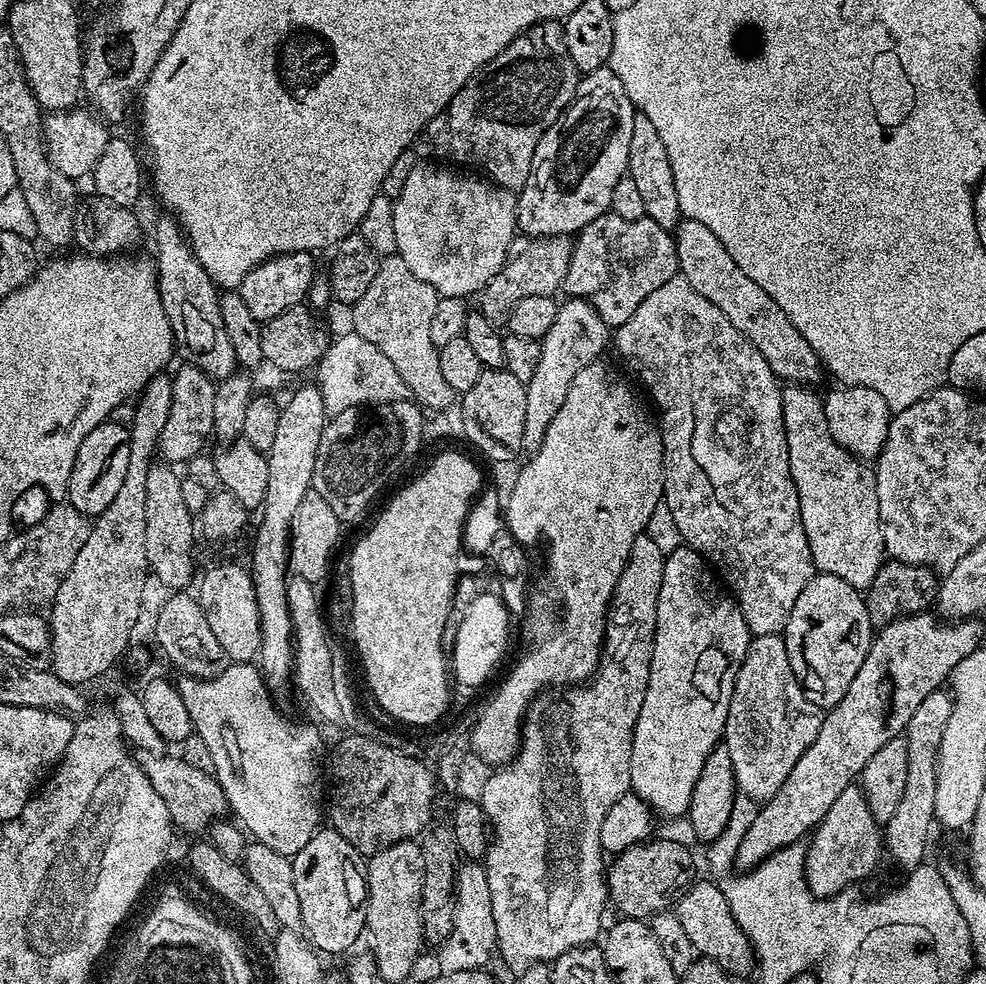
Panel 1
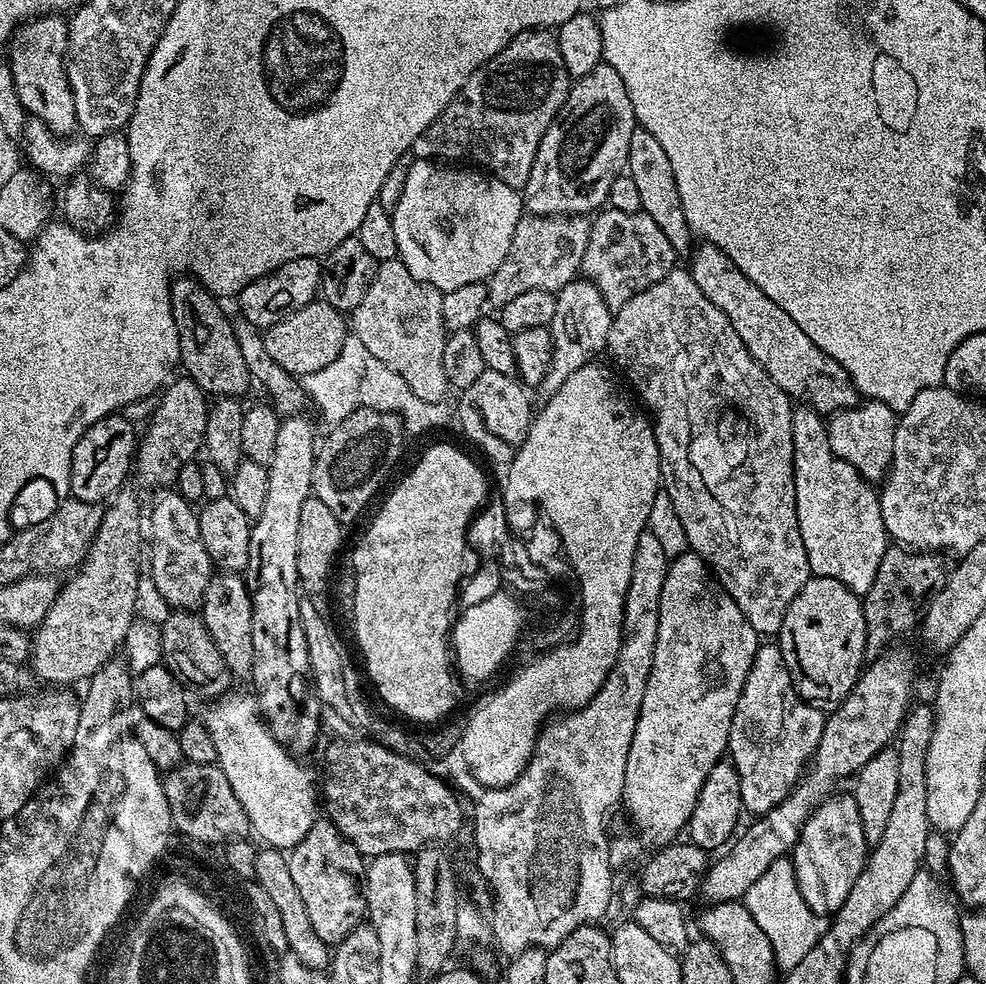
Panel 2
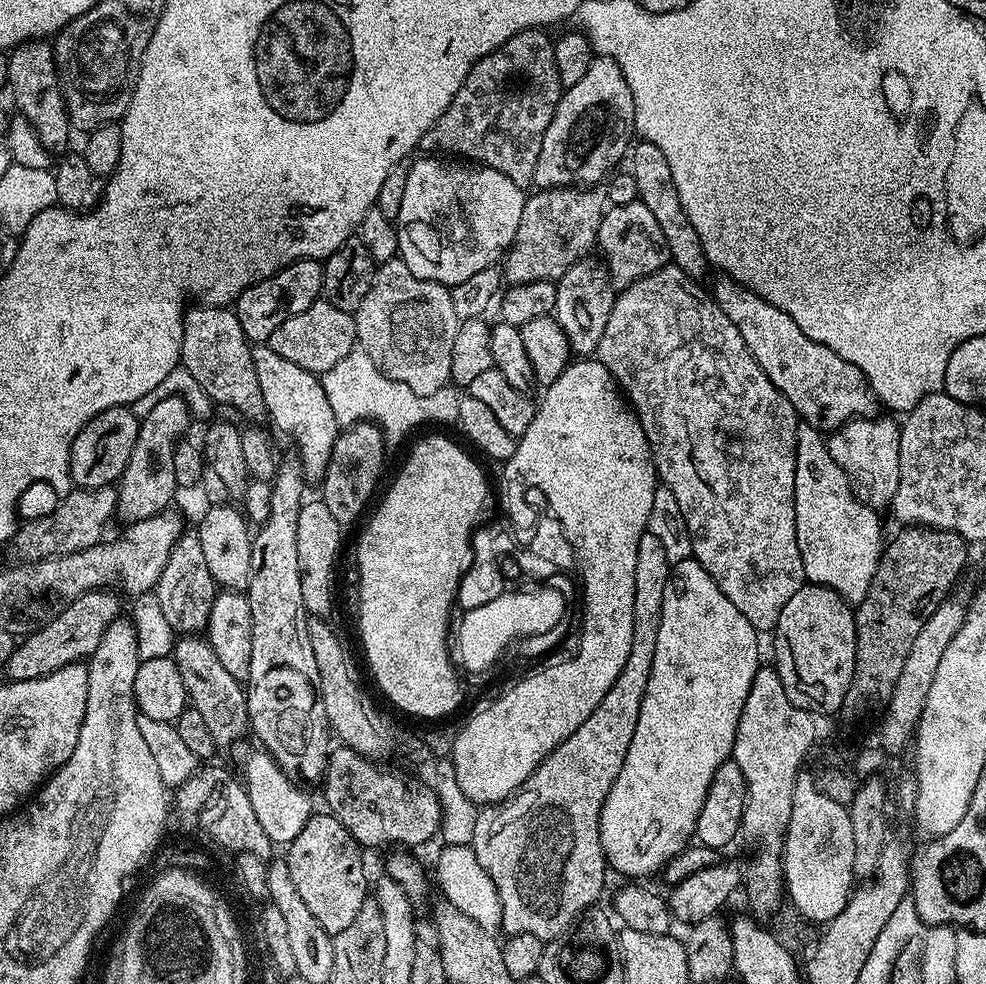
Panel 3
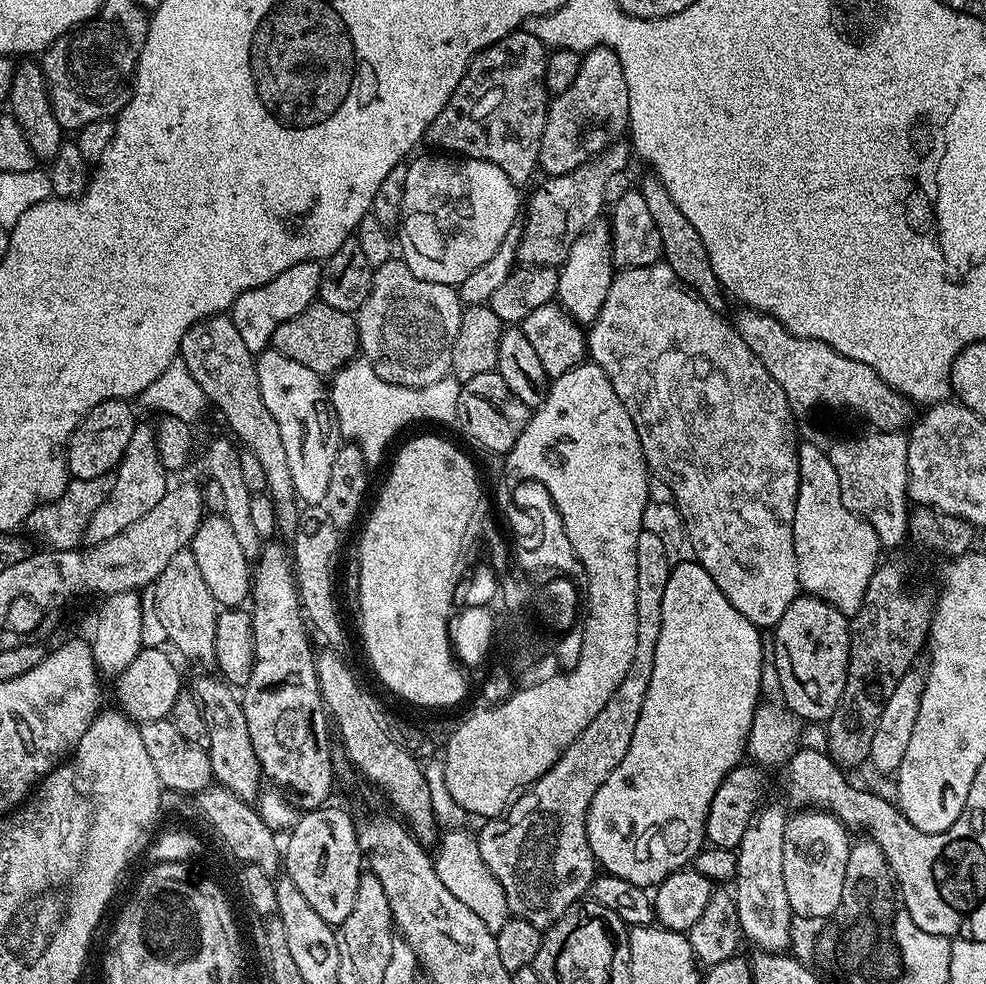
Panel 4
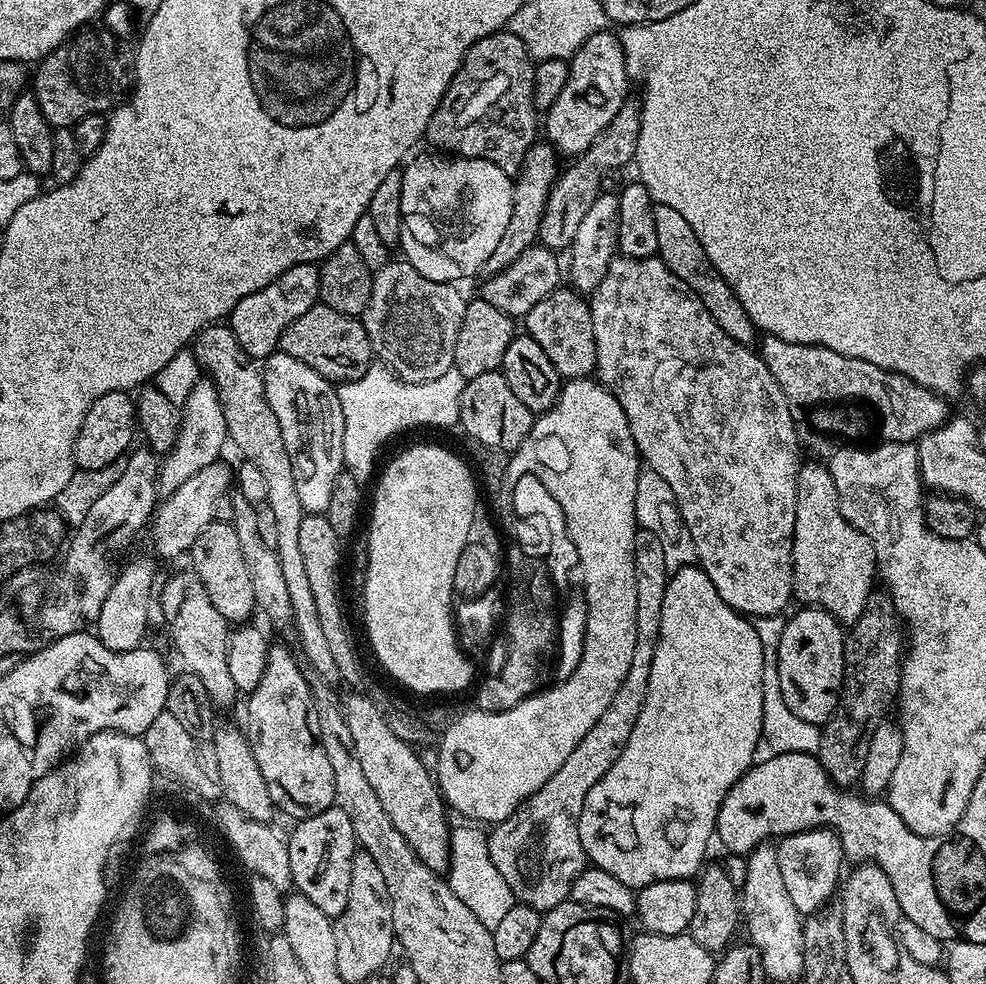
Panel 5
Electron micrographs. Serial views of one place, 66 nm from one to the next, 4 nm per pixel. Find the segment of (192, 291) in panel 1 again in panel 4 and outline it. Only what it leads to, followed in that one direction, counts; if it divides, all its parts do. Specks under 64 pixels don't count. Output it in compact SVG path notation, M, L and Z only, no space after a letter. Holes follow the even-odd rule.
M231 315L208 316L190 326L180 343L179 359L193 375L194 381L201 384L207 403L224 415L225 422L237 436L235 439L247 451L257 455L258 462L266 473L266 494L274 502L277 531L290 538L299 524L300 506L290 466L287 465L286 450L282 445L278 424L274 422L274 414L270 414L270 410L266 410L266 402L262 402L256 356L246 350Z

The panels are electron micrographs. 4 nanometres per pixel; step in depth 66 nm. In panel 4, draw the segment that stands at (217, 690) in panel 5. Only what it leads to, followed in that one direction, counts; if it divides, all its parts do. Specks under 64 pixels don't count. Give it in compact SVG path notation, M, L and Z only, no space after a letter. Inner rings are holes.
M191 550L174 554L174 558L166 562L166 570L162 570L162 574L157 578L154 591L156 591L156 616L160 619L160 628L168 635L169 642L186 659L211 665L216 659L214 626L218 605L214 594L210 594L210 586L206 586L206 581L202 579L198 562L194 562Z

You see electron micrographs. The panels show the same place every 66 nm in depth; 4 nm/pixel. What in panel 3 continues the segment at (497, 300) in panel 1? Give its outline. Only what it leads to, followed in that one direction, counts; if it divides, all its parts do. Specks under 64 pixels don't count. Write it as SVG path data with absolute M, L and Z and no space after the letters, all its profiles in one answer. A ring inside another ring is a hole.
M600 186L536 190L525 199L514 242L502 257L502 276L509 285L557 281L593 251L598 226L606 211L606 192Z

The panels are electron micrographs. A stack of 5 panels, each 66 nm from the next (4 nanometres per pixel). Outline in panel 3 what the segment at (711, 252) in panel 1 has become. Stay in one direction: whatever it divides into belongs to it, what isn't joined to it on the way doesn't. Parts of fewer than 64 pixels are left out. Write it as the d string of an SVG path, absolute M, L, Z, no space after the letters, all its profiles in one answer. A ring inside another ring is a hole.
M720 278L720 281L710 288L710 295L722 310L722 314L726 314L726 318L730 318L734 326L738 326L738 334L742 334L742 342L746 342L746 350L750 350L754 362L758 362L766 378L770 378L770 382L774 382L774 386L778 386L778 390L786 394L790 406L794 406L797 417L803 423L821 430L835 430L850 420L877 415L878 401L872 393L872 387L868 385L866 374L862 374L862 370L858 370L854 362L846 362L842 354L834 354L830 346L822 346L820 340L813 340L786 308L770 306L766 298L758 298L758 294L727 278Z

